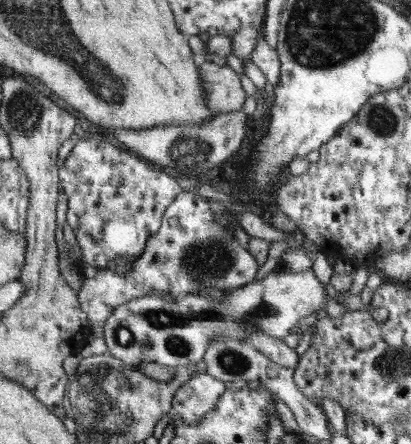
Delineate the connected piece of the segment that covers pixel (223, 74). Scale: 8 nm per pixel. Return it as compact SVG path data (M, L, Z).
M224 61L220 66L212 62L204 63L199 72L206 90L207 104L216 115L240 111L246 95L241 84L241 76Z

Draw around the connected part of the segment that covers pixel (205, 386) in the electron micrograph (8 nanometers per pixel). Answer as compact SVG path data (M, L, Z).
M199 366L198 373L176 391L172 400L173 412L190 424L200 423L208 411L215 410L225 390L224 381Z

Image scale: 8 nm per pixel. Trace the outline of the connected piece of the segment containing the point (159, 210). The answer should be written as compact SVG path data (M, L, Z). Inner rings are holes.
M85 129L59 168L59 187L68 199L66 218L88 272L106 268L113 258L140 255L147 240L163 226L167 209L183 193L182 185L166 170L154 169L128 150L94 140Z

